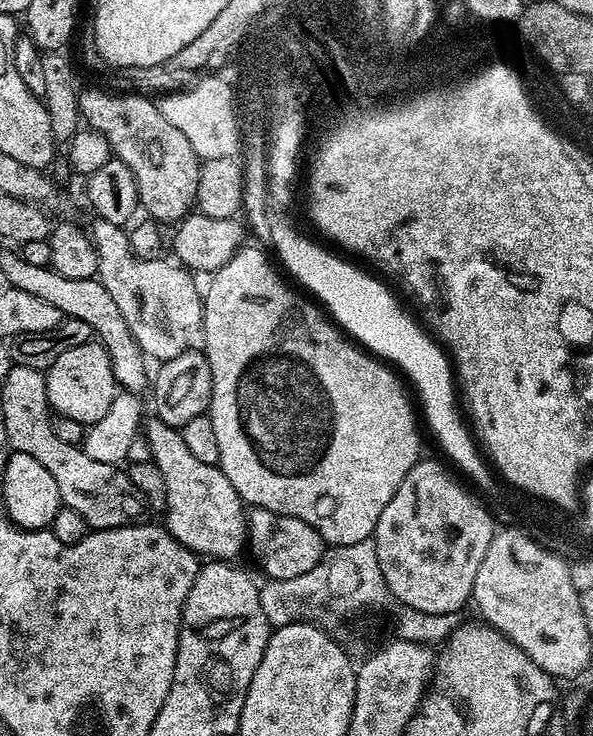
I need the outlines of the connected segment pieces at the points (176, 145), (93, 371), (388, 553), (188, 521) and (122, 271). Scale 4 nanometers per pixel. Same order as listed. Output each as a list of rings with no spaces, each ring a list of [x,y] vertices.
[[[107,87],[88,88],[79,93],[80,114],[91,131],[102,134],[106,138],[111,155],[121,160],[134,174],[134,182],[140,199],[139,207],[145,208],[147,215],[161,225],[175,225],[196,208],[198,194],[198,174],[202,163],[194,146],[190,146],[186,134],[178,130],[167,120],[166,114],[160,112],[160,105],[155,99],[138,96],[135,92],[114,92]]]
[[[99,342],[74,346],[61,354],[46,369],[44,377],[48,407],[57,417],[73,419],[85,426],[98,422],[106,410],[110,410],[110,402],[114,402],[118,385],[112,373],[112,363],[108,357],[108,349]]]
[[[417,460],[410,474],[402,478],[398,494],[394,494],[386,510],[382,510],[382,518],[378,518],[374,533],[378,565],[381,566],[388,596],[393,601],[397,600],[400,606],[413,607],[425,614],[459,613],[463,604],[471,601],[478,566],[482,566],[482,557],[497,531],[491,511],[480,500],[476,501],[438,461]]]
[[[148,418],[143,421],[142,435],[150,446],[152,463],[162,470],[162,479],[166,482],[166,527],[170,535],[201,557],[235,561],[236,555],[245,551],[248,543],[248,517],[244,501],[234,486],[230,486],[230,478],[226,478],[217,465],[194,458],[186,442],[182,442],[179,428],[171,428],[166,426],[166,422]]]
[[[99,218],[93,221],[90,235],[98,254],[96,276],[100,284],[106,286],[110,298],[114,298],[145,357],[163,362],[193,351],[204,338],[204,301],[201,289],[196,289],[192,281],[193,273],[168,258],[138,258],[132,253],[127,231],[121,225]]]

